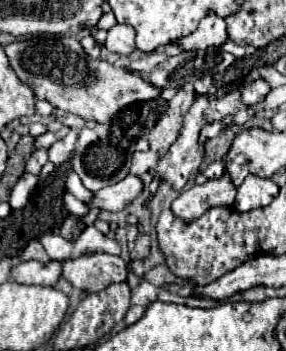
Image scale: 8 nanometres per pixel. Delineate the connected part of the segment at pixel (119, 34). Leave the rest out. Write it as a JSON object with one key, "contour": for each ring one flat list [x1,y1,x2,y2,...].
{"contour":[[115,25,109,29,105,47,119,55,129,55,135,51,135,29,131,25]]}

